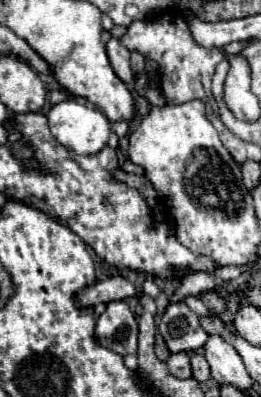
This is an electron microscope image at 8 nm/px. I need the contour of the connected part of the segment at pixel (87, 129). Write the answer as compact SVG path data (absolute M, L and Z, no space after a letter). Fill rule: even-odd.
M73 100L51 106L47 118L57 142L75 154L97 154L111 134L111 124L103 112Z

